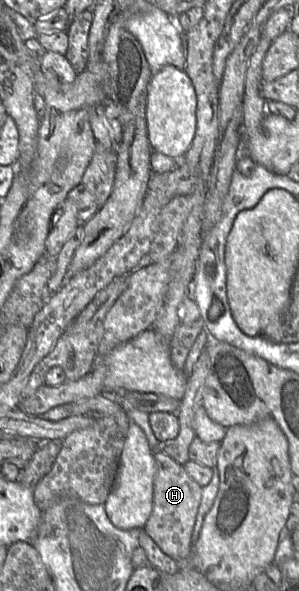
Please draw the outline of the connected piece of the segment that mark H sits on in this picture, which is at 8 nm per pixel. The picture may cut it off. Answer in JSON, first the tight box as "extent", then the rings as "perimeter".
{"extent":[144,450,202,561],"perimeter":[[[154,450],[154,458],[153,509],[144,529],[166,554],[177,561],[186,561],[193,550],[192,533],[202,500],[202,487],[189,476],[184,465],[162,450]]]}

